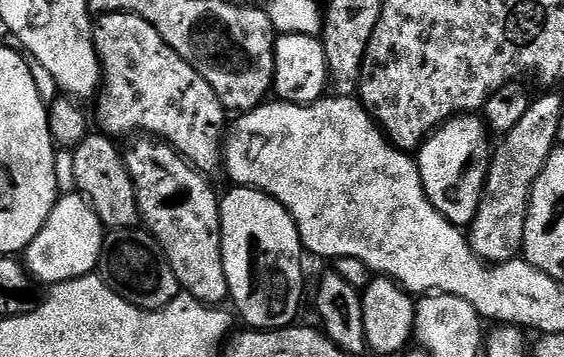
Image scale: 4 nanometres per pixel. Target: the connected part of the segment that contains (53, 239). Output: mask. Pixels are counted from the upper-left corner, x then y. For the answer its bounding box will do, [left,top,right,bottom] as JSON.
[24,191,105,287]

